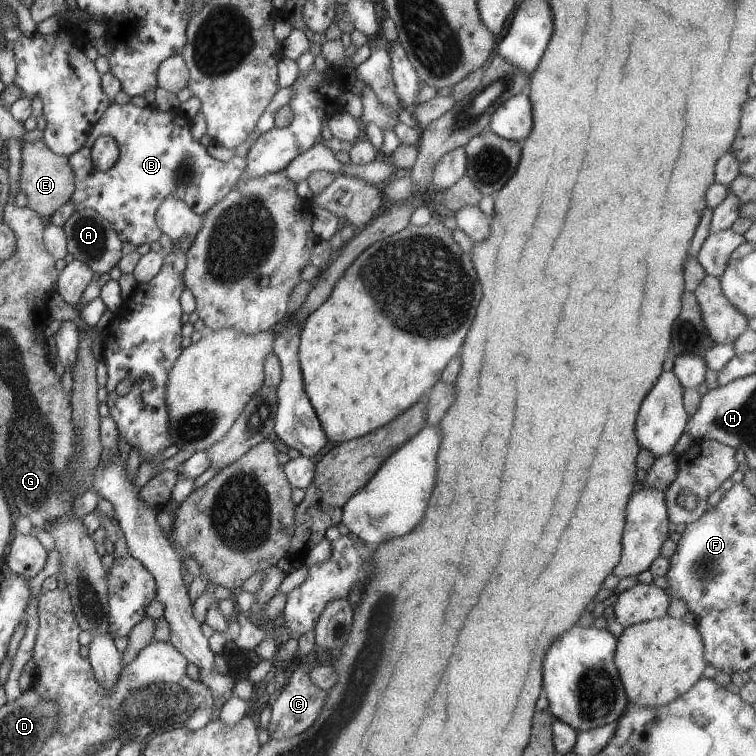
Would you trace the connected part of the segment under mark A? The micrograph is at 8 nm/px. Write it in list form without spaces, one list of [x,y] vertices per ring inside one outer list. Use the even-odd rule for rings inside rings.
[[[82,208],[74,210],[62,226],[66,238],[67,252],[75,260],[83,262],[95,274],[103,274],[115,266],[121,256],[122,242],[117,238],[111,225],[94,210]]]

